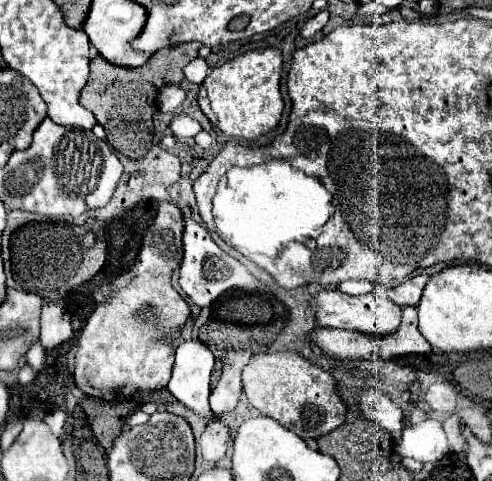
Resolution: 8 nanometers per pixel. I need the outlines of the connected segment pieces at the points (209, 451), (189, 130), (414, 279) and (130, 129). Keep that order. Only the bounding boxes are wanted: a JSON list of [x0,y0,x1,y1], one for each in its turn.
[[199,419,231,463],[169,113,201,137],[389,273,429,307],[79,41,201,159]]

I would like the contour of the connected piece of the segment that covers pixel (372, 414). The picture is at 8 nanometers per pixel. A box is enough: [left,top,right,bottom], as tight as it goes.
[357,389,403,441]

